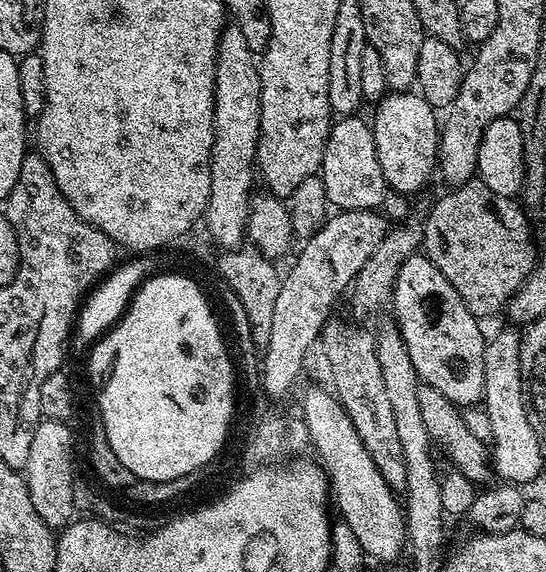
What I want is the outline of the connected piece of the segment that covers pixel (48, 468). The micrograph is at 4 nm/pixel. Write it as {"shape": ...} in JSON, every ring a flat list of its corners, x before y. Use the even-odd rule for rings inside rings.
{"shape":[[41,418,40,424,34,429,34,438,30,441,30,454,26,457,23,469,24,480,30,489,30,501,34,501,34,509,42,521,53,529,63,529,73,522,77,511,74,507,74,446,72,447,72,431,68,423]]}

